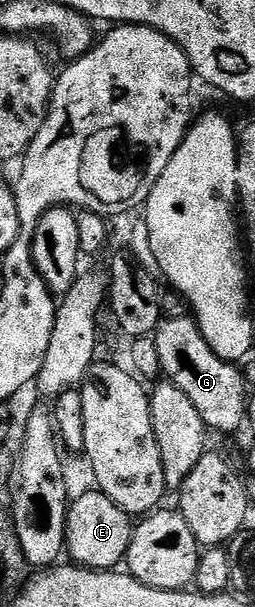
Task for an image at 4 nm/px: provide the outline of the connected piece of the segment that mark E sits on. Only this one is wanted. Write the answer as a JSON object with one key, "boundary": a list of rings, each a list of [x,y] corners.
{"boundary":[[[92,490],[68,504],[65,512],[65,551],[76,566],[88,567],[90,571],[112,571],[120,559],[122,562],[128,556],[135,523],[101,490]]]}

